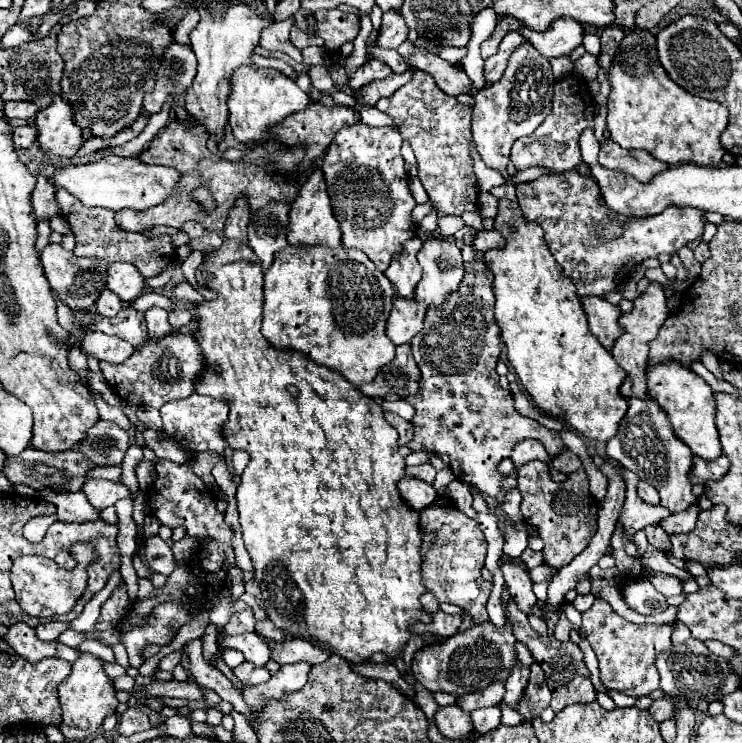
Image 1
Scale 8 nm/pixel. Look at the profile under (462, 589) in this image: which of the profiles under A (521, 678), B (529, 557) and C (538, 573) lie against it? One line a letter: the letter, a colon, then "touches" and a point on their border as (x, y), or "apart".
A: apart
B: apart
C: apart

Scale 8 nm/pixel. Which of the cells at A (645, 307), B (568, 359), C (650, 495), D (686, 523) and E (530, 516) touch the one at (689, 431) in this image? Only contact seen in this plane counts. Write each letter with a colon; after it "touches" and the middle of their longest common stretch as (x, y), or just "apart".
A: touches (646, 380)
B: apart
C: apart
D: apart
E: apart

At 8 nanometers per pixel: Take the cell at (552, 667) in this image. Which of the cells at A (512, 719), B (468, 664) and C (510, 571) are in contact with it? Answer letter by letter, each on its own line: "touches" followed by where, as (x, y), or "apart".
A: apart
B: touches (511, 630)
C: touches (518, 605)

